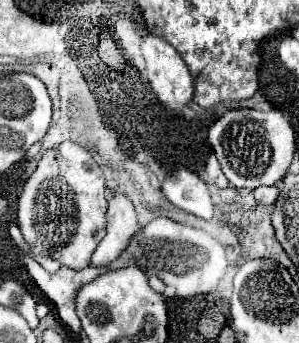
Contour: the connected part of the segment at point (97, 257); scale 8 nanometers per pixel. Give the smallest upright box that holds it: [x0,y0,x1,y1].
[92,197,138,265]

